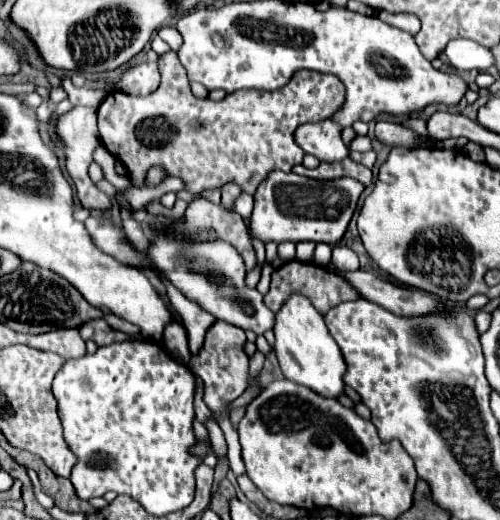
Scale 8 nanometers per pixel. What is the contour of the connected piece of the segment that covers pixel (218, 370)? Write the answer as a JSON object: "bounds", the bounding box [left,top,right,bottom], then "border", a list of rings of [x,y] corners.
{"bounds":[189,321,249,475],"border":[[[215,321],[211,325],[211,329],[207,331],[205,343],[199,351],[199,355],[191,357],[189,361],[189,369],[199,375],[205,381],[205,405],[215,413],[219,427],[225,433],[225,441],[227,441],[227,457],[229,457],[229,467],[233,469],[235,475],[245,473],[245,465],[241,461],[241,451],[239,451],[239,437],[237,431],[233,429],[231,421],[229,421],[229,403],[235,401],[245,389],[247,389],[247,369],[249,369],[249,359],[243,353],[243,345],[247,341],[245,331],[240,327],[225,323],[225,321]]]}

